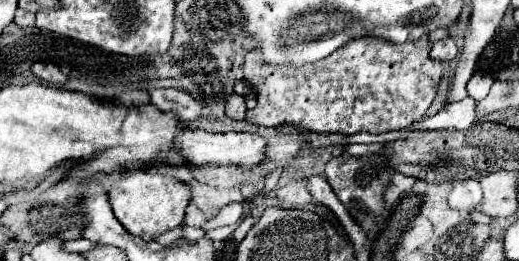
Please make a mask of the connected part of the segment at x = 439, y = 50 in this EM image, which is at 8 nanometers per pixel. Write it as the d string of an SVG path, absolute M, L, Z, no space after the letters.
M451 37L433 43L433 49L431 49L431 57L433 57L433 59L439 59L439 61L451 61L455 59L455 55L457 55L457 45L453 43Z

